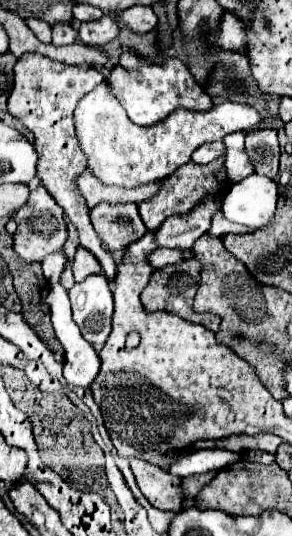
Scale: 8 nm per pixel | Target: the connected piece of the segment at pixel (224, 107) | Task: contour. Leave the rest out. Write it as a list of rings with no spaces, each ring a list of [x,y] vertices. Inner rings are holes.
[[[99,84],[75,108],[75,130],[83,152],[87,154],[87,170],[107,186],[137,188],[141,184],[159,182],[171,176],[179,166],[189,162],[189,156],[203,144],[243,130],[259,128],[263,116],[249,104],[223,102],[207,112],[175,110],[167,120],[143,128],[133,124],[121,104],[109,94],[107,84]]]

